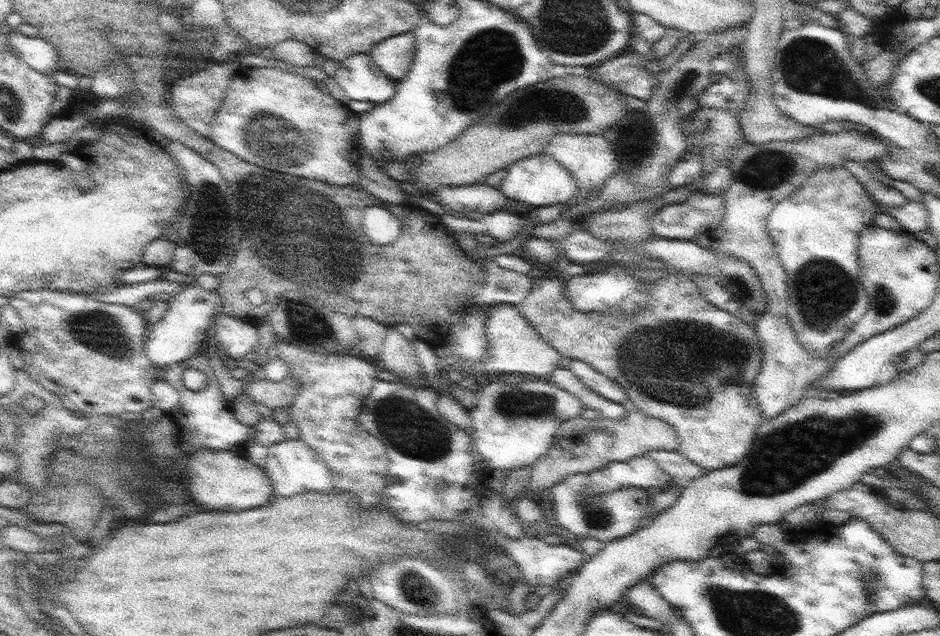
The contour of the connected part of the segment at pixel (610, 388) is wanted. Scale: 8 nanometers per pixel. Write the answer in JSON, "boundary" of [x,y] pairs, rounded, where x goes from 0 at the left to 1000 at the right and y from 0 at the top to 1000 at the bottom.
{"boundary":[[[609,564],[605,580],[609,582],[626,610],[632,613],[632,616],[644,623],[647,629],[669,635],[668,618],[662,610],[662,605],[638,588],[638,585],[633,582],[628,572]]]}

